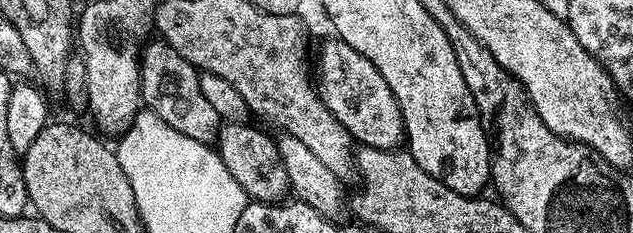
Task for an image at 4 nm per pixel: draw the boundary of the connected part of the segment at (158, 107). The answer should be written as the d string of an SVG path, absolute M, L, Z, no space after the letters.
M162 37L155 40L138 56L139 81L142 102L161 121L165 121L173 129L193 137L208 145L214 144L221 125L220 115L213 105L209 105L205 93L201 93L199 84L200 72L177 49L173 49Z

